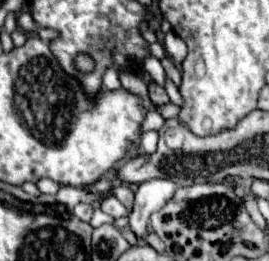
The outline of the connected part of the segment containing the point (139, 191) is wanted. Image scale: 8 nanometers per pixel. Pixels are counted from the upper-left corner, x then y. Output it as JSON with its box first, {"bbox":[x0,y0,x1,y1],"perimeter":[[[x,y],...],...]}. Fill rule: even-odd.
{"bbox":[130,180,178,238],"perimeter":[[[150,180],[150,182],[142,182],[136,188],[136,200],[134,200],[134,208],[130,212],[130,230],[140,238],[146,234],[150,216],[158,210],[162,210],[166,206],[166,202],[172,198],[174,190],[178,186],[170,180]]]}

